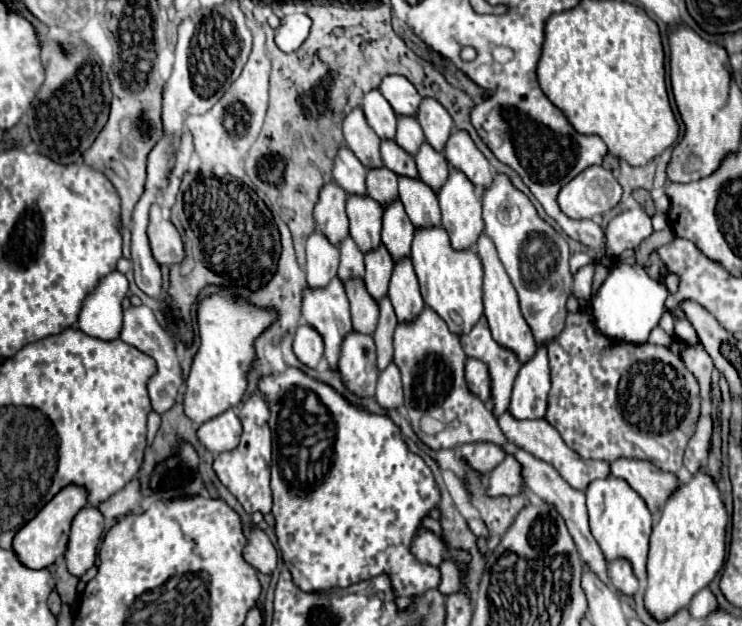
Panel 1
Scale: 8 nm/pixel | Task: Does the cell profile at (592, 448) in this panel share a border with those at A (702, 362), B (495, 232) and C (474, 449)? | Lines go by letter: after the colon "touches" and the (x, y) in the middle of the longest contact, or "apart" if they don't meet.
A: touches (693, 377)
B: touches (560, 333)
C: apart

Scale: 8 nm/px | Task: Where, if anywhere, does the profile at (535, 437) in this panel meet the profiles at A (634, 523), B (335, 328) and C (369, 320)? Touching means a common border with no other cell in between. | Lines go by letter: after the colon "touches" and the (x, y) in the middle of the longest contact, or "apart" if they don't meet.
A: touches (595, 480)
B: apart
C: apart

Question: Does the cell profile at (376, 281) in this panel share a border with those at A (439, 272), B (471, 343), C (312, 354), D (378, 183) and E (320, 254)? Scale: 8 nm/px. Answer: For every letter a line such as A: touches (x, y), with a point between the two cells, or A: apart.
A: apart
B: apart
C: apart
D: apart
E: apart

